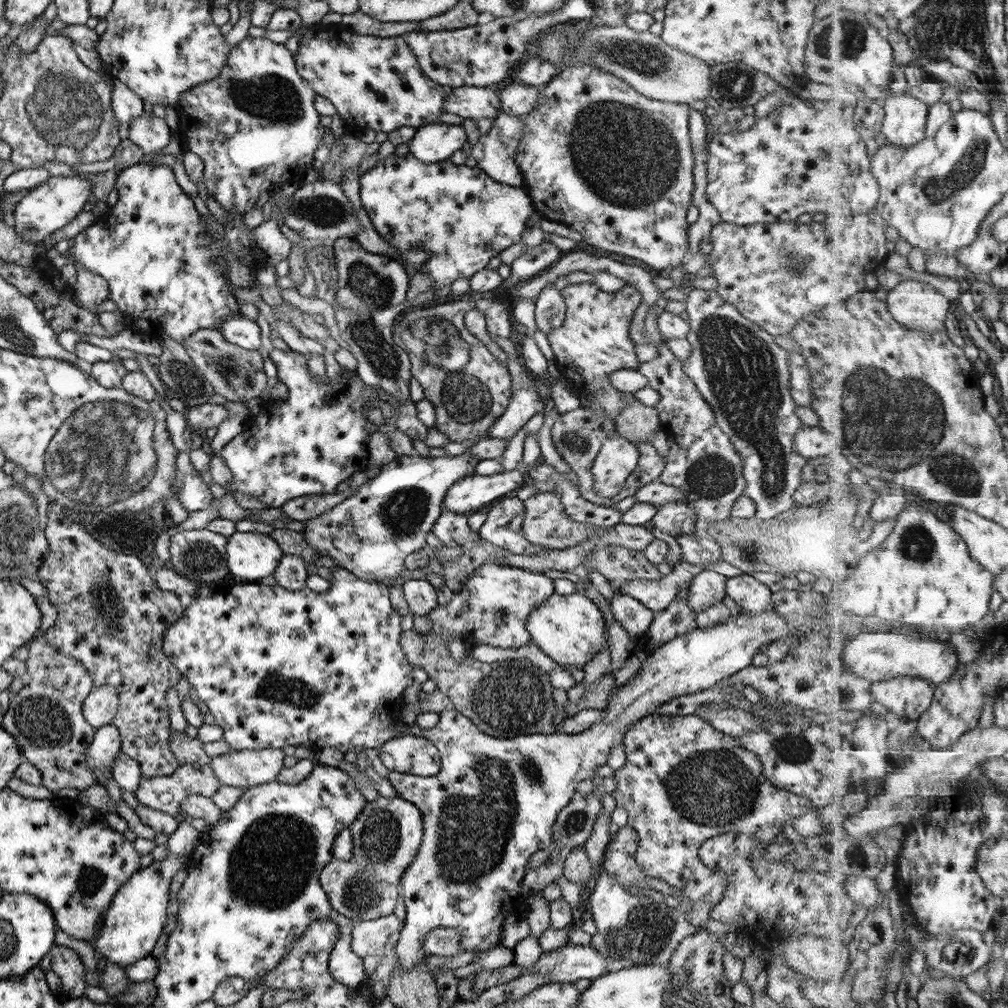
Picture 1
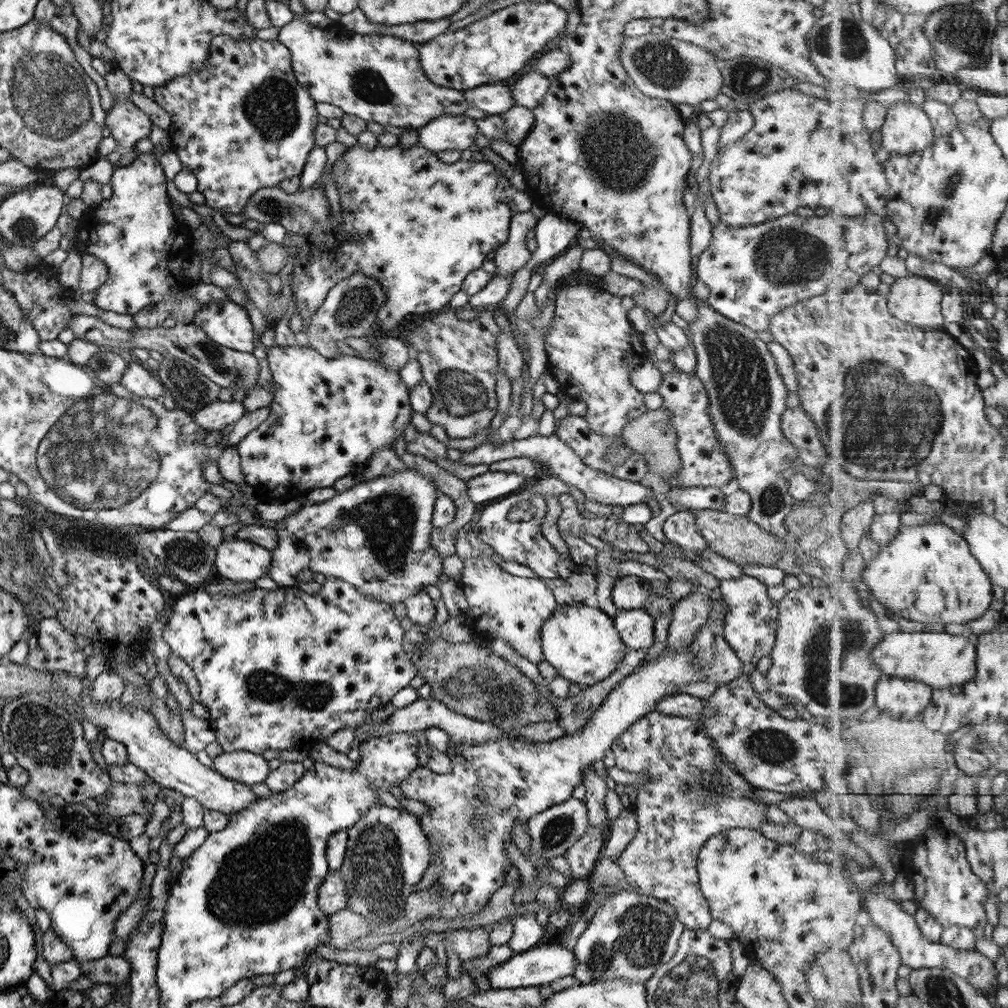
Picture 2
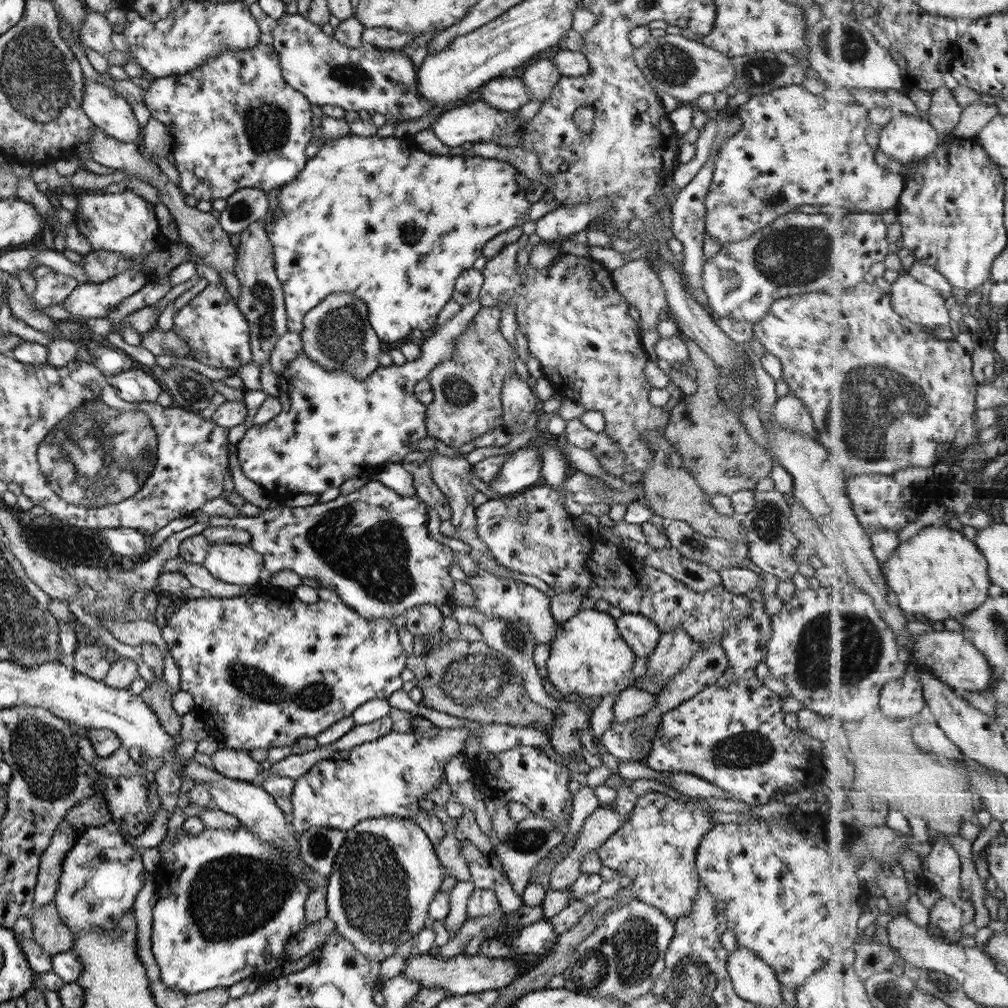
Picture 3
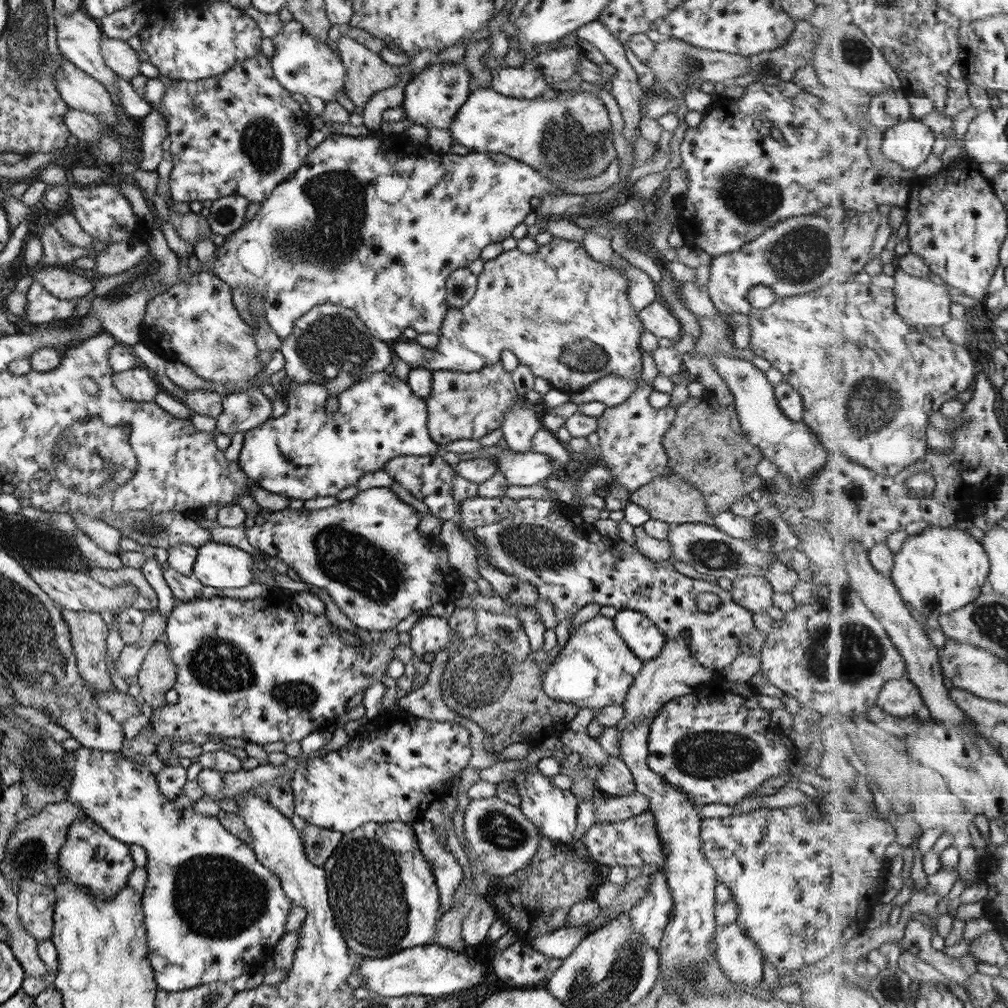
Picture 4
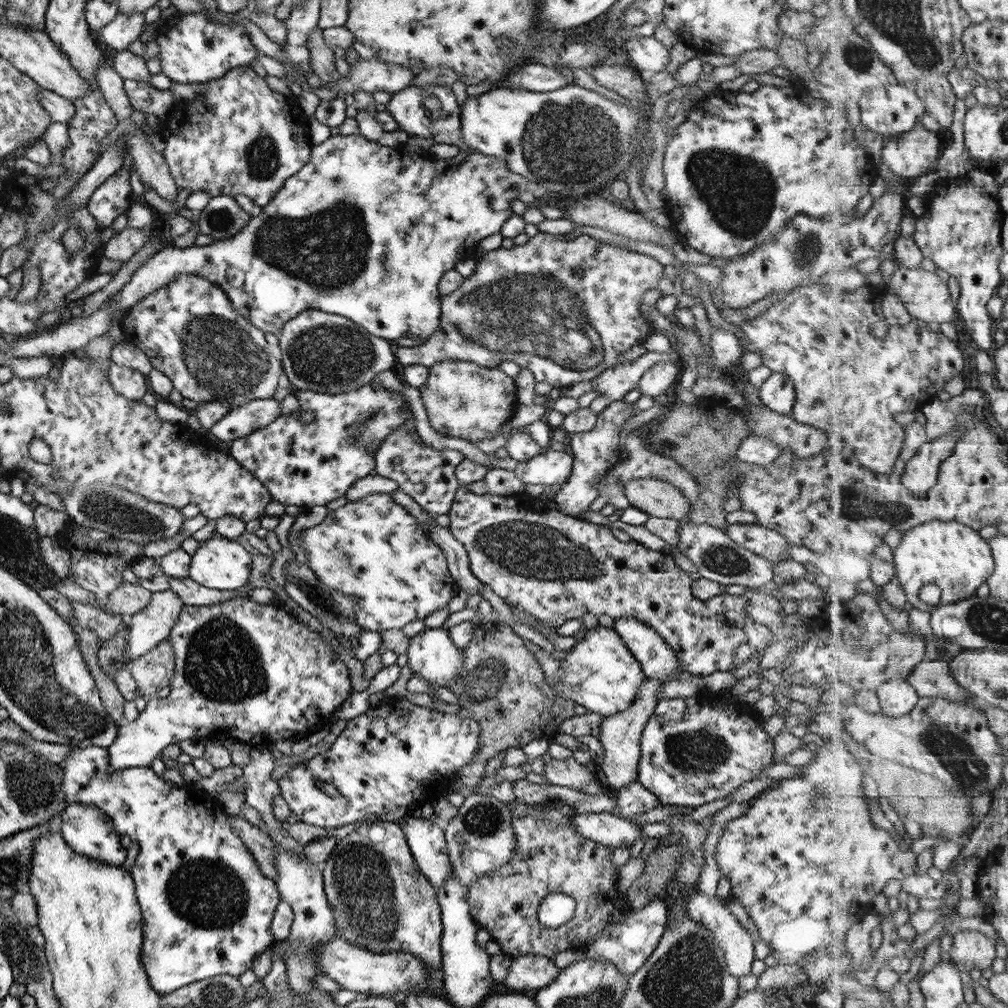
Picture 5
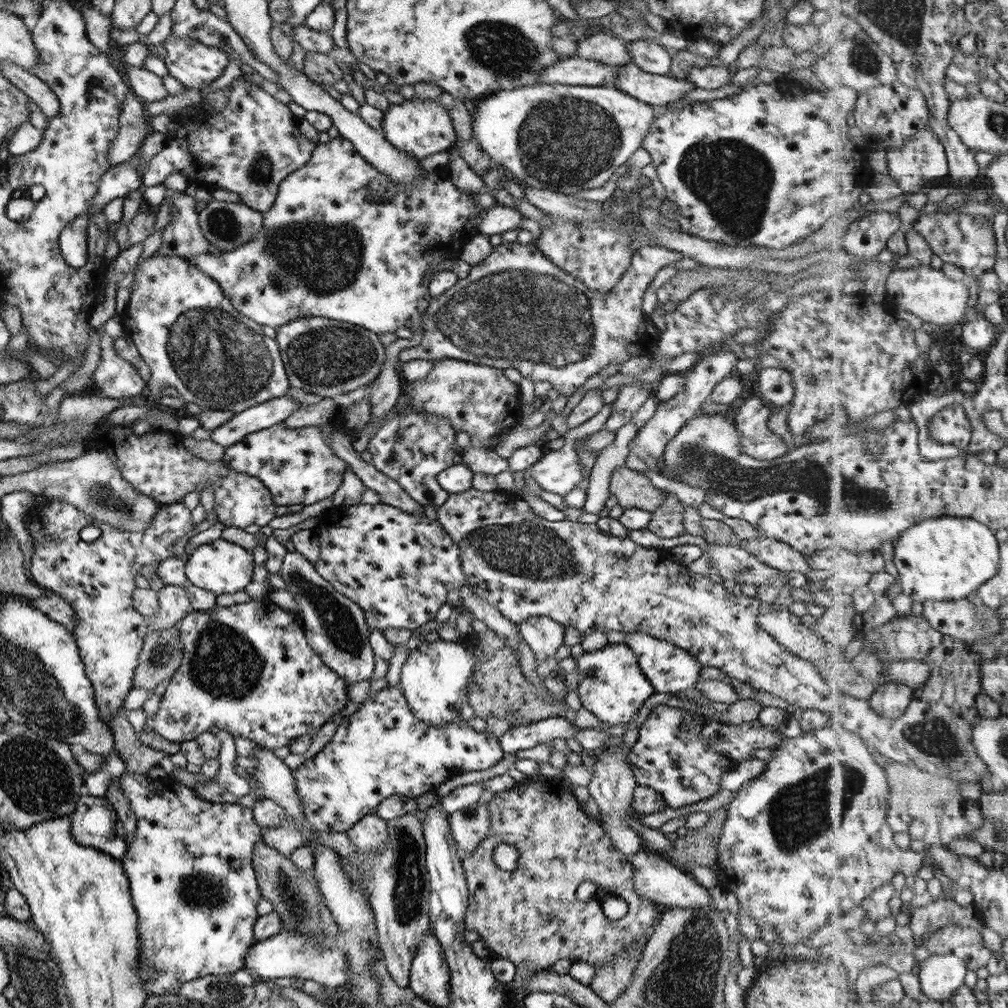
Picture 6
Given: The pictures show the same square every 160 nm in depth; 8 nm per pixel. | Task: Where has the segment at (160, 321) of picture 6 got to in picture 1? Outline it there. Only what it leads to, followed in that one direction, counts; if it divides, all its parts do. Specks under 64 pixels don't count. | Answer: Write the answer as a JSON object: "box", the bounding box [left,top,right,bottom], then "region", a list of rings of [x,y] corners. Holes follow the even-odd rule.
{"box":[219,313,260,351],"region":[[[239,313],[227,317],[219,326],[221,336],[239,348],[255,351],[260,345],[259,327]]]}

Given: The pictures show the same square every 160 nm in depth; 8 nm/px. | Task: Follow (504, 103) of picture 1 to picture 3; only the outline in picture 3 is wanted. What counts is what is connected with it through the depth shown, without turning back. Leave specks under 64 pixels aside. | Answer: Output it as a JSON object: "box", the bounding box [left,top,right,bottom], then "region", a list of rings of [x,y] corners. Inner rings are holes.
{"box":[520,58,562,101],"region":[[[542,58],[527,66],[520,79],[528,90],[531,101],[544,101],[561,77],[562,74],[552,65],[552,60]]]}

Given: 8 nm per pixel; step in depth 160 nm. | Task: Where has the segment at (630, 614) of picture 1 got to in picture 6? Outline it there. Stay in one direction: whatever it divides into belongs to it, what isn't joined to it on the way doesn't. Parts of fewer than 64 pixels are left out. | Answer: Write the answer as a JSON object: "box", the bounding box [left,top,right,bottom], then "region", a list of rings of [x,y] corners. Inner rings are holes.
{"box":[624,633,702,696],"region":[[[629,633],[625,635],[624,644],[635,656],[639,670],[653,687],[654,693],[680,696],[684,690],[692,689],[697,683],[702,667],[687,652],[676,648],[672,643],[655,639],[643,633]]]}

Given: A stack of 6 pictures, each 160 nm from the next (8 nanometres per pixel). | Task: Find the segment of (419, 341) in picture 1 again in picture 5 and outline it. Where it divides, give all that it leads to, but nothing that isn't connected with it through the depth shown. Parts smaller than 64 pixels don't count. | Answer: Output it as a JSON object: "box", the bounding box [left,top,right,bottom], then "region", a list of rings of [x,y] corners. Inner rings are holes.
{"box":[418,361,518,443],"region":[[[441,361],[428,368],[425,382],[418,388],[430,428],[446,437],[470,443],[491,439],[518,407],[514,380],[499,368],[485,368],[467,361]]]}

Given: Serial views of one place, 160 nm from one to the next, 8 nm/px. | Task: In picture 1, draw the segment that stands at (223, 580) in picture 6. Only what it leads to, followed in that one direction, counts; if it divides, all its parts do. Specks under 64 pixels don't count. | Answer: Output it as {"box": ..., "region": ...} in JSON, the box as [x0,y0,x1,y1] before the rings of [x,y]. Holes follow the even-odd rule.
{"box":[225,531,283,582],"region":[[[237,531],[226,537],[225,554],[228,572],[250,582],[271,575],[283,556],[267,533]]]}

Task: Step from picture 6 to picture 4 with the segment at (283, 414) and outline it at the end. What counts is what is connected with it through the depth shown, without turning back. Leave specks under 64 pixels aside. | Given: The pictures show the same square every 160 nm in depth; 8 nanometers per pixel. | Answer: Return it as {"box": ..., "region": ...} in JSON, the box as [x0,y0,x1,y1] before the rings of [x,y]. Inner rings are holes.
{"box":[214,390,271,437],"region":[[[245,390],[241,393],[228,394],[222,397],[221,412],[215,418],[214,431],[219,434],[225,434],[228,437],[235,432],[249,431],[271,417],[271,403],[260,390]]]}

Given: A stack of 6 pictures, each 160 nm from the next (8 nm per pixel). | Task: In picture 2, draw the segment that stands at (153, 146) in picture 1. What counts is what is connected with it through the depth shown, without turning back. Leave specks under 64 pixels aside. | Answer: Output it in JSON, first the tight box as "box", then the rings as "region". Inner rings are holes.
{"box":[104,101,151,149],"region":[[[115,101],[104,118],[111,138],[125,149],[133,148],[140,139],[149,138],[151,124],[149,117],[131,101]]]}

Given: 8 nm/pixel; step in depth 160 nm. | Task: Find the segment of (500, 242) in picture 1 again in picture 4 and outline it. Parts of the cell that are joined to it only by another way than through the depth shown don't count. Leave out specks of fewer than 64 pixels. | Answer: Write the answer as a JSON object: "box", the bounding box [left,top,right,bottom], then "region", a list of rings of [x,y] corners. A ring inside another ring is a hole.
{"box":[199,134,569,341],"region":[[[328,134],[325,140],[319,144],[319,146],[315,146],[307,157],[305,157],[304,164],[295,170],[295,173],[289,178],[286,179],[284,182],[281,182],[272,192],[271,195],[265,199],[260,204],[260,208],[258,212],[253,216],[253,220],[249,220],[247,224],[243,224],[241,228],[234,230],[231,234],[226,235],[225,240],[221,246],[217,247],[214,250],[214,259],[207,265],[203,265],[200,262],[199,270],[201,271],[209,271],[212,272],[215,277],[219,278],[219,280],[225,282],[231,289],[235,289],[235,287],[247,287],[247,289],[255,290],[259,296],[262,298],[262,307],[264,308],[264,319],[265,322],[268,324],[268,327],[282,340],[284,339],[293,328],[293,321],[302,314],[305,314],[310,308],[317,306],[319,304],[334,304],[335,306],[342,306],[343,308],[349,308],[363,321],[363,324],[368,328],[369,334],[374,336],[377,340],[380,341],[395,341],[395,338],[399,338],[400,333],[405,330],[405,328],[412,328],[418,334],[422,332],[437,332],[439,327],[441,326],[441,321],[443,320],[444,314],[447,312],[448,304],[445,301],[445,280],[449,277],[449,274],[458,268],[465,268],[472,260],[475,260],[479,256],[479,252],[484,246],[487,244],[491,244],[491,242],[501,242],[504,238],[507,238],[511,234],[511,230],[517,224],[523,223],[525,216],[531,211],[529,200],[530,198],[539,197],[541,195],[561,195],[561,194],[569,194],[563,193],[562,190],[558,188],[553,188],[551,183],[544,179],[542,176],[539,176],[535,171],[533,171],[527,164],[523,164],[505,154],[496,154],[496,153],[483,153],[483,152],[468,152],[464,156],[457,156],[457,154],[453,155],[446,155],[442,156],[435,152],[431,152],[424,149],[402,149],[398,145],[393,144],[390,139],[382,138],[382,139],[375,139],[375,138],[367,138],[367,137],[351,137],[351,136],[338,136],[338,135],[330,135]]]}

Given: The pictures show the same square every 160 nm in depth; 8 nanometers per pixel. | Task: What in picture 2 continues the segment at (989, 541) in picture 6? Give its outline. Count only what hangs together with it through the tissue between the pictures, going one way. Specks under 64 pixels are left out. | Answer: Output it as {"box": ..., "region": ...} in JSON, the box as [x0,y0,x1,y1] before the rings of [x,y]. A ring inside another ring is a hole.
{"box":[856,523,995,626],"region":[[[942,523],[903,525],[900,533],[889,544],[868,549],[867,556],[865,560],[856,561],[859,579],[867,596],[871,597],[879,610],[880,606],[886,606],[896,616],[911,622],[939,623],[944,626],[953,623],[964,625],[981,619],[995,598],[991,577],[971,552],[966,537]]]}

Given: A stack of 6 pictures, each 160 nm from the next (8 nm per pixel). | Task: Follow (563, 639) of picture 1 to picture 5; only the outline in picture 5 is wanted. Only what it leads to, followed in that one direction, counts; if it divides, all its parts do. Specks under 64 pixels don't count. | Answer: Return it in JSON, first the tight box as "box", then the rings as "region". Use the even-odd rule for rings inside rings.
{"box":[550,626,645,717],"region":[[[601,626],[584,630],[582,640],[565,652],[563,660],[558,662],[558,668],[563,670],[563,674],[557,683],[550,683],[554,695],[585,707],[587,712],[596,712],[605,717],[625,711],[635,700],[645,679],[641,665],[629,653],[617,632]]]}

